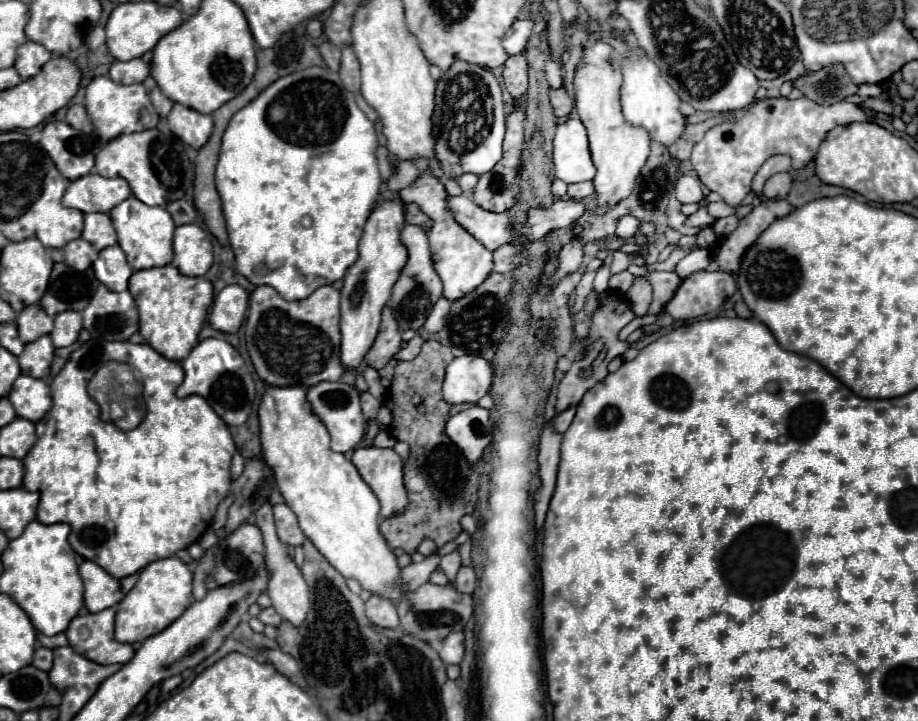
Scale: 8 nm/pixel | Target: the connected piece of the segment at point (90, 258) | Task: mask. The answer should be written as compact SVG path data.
M77 238L77 240L69 242L63 248L63 254L65 254L65 264L79 270L79 272L87 270L97 258L97 250L83 238Z

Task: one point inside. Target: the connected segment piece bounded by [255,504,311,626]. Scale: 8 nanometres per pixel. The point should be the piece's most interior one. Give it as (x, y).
(287, 588)

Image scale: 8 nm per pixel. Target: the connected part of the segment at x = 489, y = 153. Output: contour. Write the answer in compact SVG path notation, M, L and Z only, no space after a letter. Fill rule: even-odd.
M455 58L447 72L437 80L437 96L435 96L435 112L433 112L433 138L435 138L435 160L441 164L443 172L449 178L459 178L467 172L477 176L489 172L501 160L501 144L505 136L505 108L501 86L489 68L463 62Z

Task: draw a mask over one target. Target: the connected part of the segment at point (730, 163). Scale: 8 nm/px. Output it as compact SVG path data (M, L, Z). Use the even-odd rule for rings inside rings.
M765 98L753 102L741 120L721 122L709 128L701 142L693 146L691 164L699 180L711 190L717 192L729 206L737 208L743 198L751 192L751 182L755 172L765 164L767 158L775 154L787 154L793 158L793 168L803 168L809 160L815 158L815 152L827 132L839 124L871 120L857 104L845 100L821 106L809 98Z

